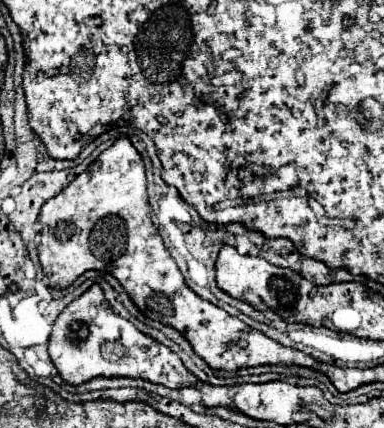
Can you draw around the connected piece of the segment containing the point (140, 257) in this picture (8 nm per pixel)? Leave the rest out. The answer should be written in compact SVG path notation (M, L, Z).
M127 137L117 139L109 149L105 149L81 175L77 175L61 193L51 197L39 213L41 223L41 245L39 245L39 261L43 265L43 273L49 279L49 285L55 289L69 287L81 273L89 269L107 271L129 293L133 303L141 309L143 315L147 315L153 321L161 321L163 325L175 327L193 347L193 351L205 359L205 363L211 369L225 369L225 371L237 371L241 367L255 367L255 365L303 365L303 367L323 367L317 359L311 355L305 355L297 349L283 347L281 343L269 339L261 331L255 331L253 327L247 327L241 319L229 315L221 307L201 299L197 293L193 293L175 265L173 257L167 253L161 235L157 227L151 223L151 207L147 201L147 187L145 187L145 167L143 159L137 153L137 149L131 145Z

